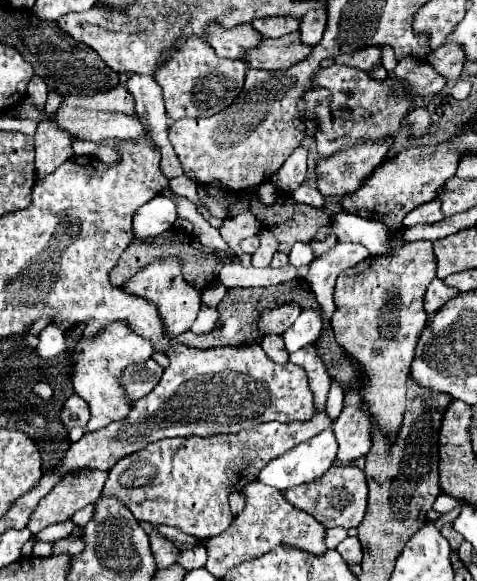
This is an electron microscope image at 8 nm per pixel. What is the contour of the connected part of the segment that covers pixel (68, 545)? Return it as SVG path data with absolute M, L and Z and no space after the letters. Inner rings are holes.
M68 536L66 540L54 542L54 554L78 554L84 548L84 542L76 536Z

